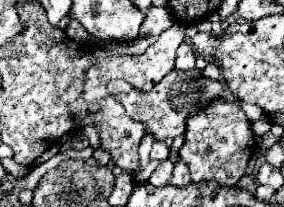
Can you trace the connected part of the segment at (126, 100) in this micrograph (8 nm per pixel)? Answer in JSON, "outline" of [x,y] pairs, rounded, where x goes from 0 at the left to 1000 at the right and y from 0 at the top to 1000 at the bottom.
{"outline":[[[609,338],[595,348],[532,444],[500,444],[468,425],[430,382],[394,386],[377,411],[380,449],[440,512],[447,551],[511,599],[518,647],[539,647],[553,676],[616,667],[651,638],[651,580],[694,551],[722,502],[785,464],[785,406],[771,386],[729,386],[701,338]]]}

